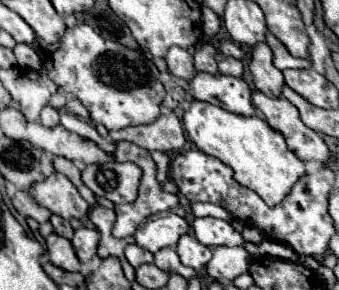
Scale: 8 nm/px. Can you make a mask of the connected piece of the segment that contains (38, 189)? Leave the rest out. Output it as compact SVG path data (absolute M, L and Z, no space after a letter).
M53 172L47 180L35 182L27 192L37 204L65 220L81 218L89 212L89 204L81 198L71 180L61 172Z

